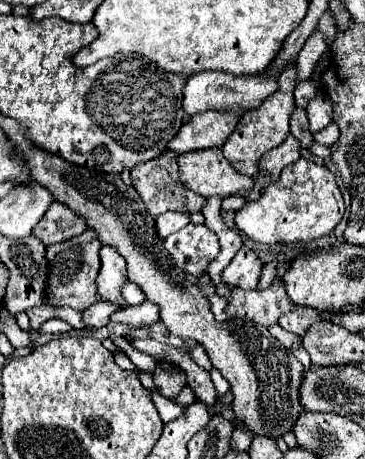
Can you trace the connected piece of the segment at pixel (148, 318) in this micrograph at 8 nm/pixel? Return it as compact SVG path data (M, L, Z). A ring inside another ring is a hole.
M144 300L138 306L124 306L116 314L112 314L110 320L122 324L134 324L134 326L152 326L154 322L160 320L160 314L158 314L158 306Z

